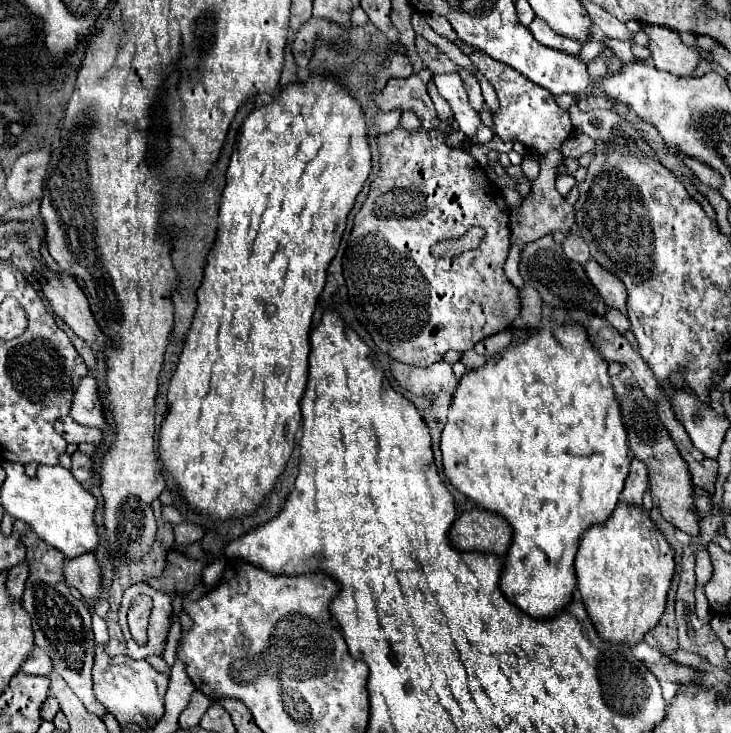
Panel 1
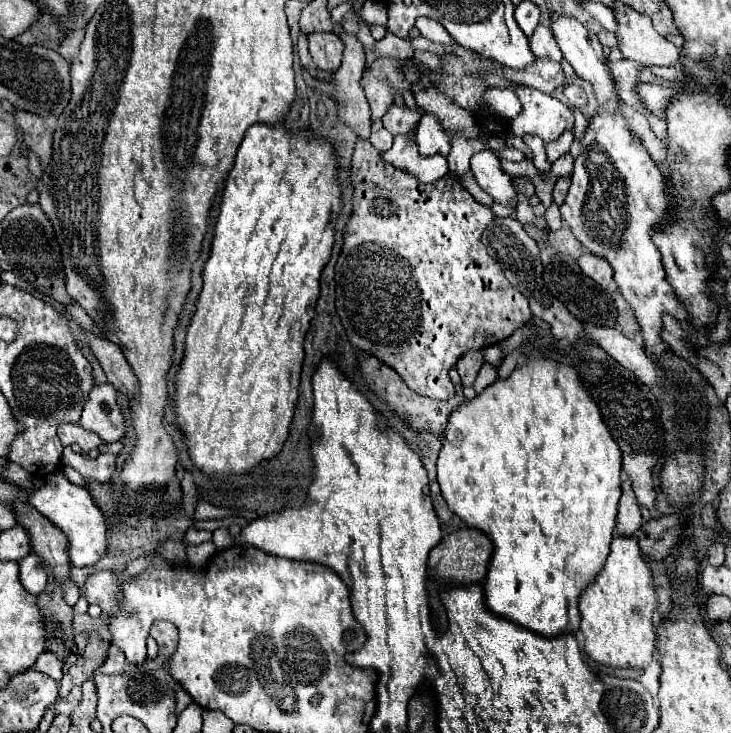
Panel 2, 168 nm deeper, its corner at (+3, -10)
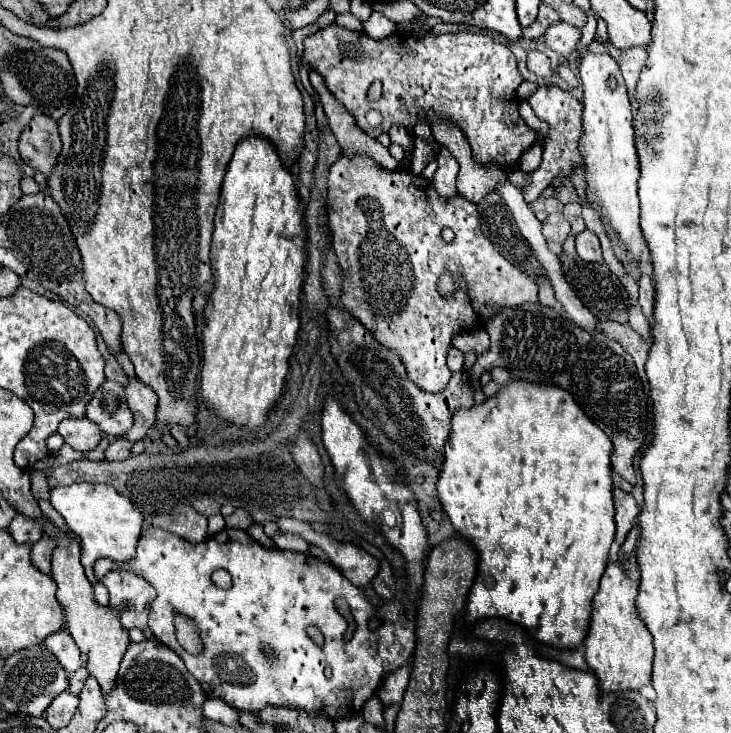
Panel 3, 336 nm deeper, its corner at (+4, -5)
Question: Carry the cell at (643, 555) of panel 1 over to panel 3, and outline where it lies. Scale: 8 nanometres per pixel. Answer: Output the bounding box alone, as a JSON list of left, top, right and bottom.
[584,561,654,691]

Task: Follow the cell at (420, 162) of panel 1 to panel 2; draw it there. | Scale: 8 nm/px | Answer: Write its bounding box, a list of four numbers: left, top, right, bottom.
[335,140,531,400]

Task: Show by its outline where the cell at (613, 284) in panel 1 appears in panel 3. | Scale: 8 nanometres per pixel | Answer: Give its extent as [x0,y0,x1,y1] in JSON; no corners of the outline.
[576,229,602,263]

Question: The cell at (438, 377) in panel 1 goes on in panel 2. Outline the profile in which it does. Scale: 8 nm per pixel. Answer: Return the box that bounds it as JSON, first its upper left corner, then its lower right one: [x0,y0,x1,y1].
[357,350,465,436]

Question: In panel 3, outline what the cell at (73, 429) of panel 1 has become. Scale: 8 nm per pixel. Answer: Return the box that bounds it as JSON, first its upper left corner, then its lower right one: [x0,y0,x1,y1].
[58,417,102,453]

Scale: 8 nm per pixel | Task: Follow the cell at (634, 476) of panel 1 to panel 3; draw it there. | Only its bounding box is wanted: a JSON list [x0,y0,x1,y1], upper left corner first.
[614,487,640,545]

